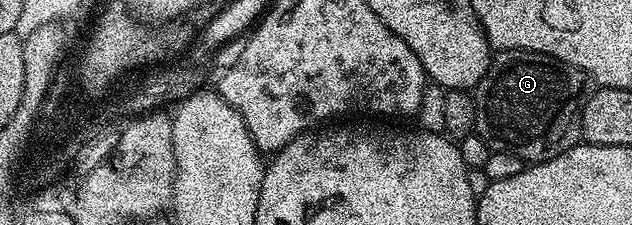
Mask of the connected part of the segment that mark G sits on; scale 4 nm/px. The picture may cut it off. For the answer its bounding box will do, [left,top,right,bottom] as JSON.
[472,49,587,162]

